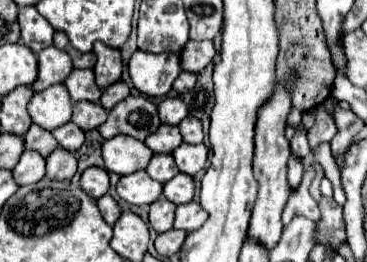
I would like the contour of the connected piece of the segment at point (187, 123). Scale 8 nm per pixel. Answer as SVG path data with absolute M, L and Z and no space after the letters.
M193 115L185 117L185 119L179 123L179 129L181 129L183 141L187 141L189 145L197 145L199 141L203 141L203 127L201 127L201 121L195 119Z

